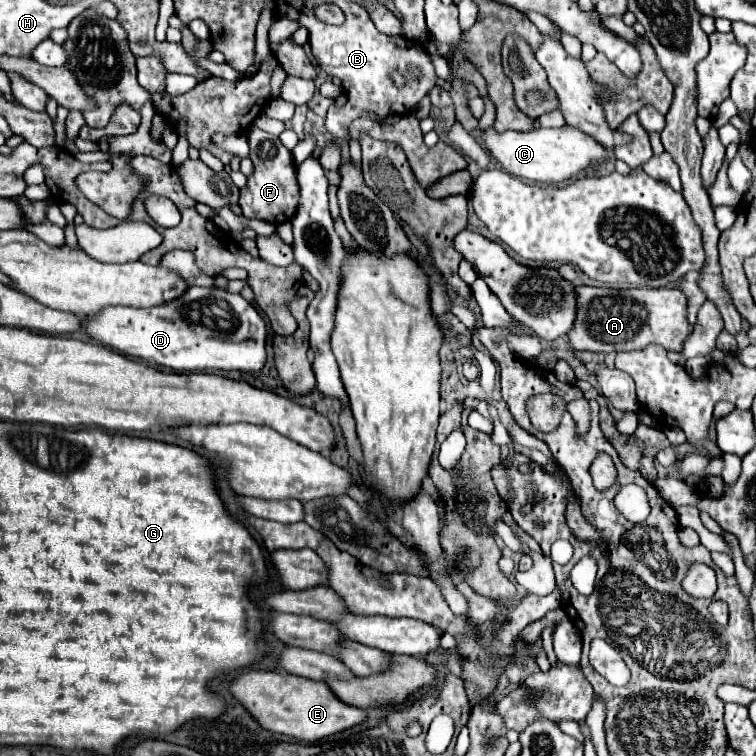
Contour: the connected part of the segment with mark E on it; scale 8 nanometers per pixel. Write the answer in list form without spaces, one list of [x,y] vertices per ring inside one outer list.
[[[248,669],[232,679],[230,693],[236,701],[240,701],[240,705],[244,705],[244,709],[248,709],[248,713],[252,713],[252,717],[256,717],[256,721],[260,721],[264,729],[306,743],[350,729],[366,719],[366,711],[338,701],[324,681],[312,681],[286,671]]]

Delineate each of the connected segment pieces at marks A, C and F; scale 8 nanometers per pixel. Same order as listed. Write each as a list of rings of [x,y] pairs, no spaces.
[[[574,287],[576,291],[576,321],[568,333],[574,351],[590,353],[620,353],[636,351],[648,345],[662,345],[666,351],[682,351],[684,339],[692,333],[692,325],[686,321],[686,297],[678,289],[598,289],[598,287]]]
[[[488,127],[480,133],[480,139],[488,153],[512,175],[534,181],[534,183],[560,183],[564,179],[574,177],[588,165],[602,163],[608,155],[606,149],[596,143],[592,137],[582,133],[576,127],[558,127],[558,129],[544,129],[544,127],[534,127],[528,133],[520,131],[504,131],[496,133],[496,129]]]
[[[250,127],[248,143],[250,159],[254,161],[254,173],[248,177],[248,185],[240,191],[240,207],[244,217],[262,219],[268,223],[290,221],[300,201],[300,187],[296,181],[296,165],[292,153],[280,143],[276,135],[270,135],[258,127]]]

